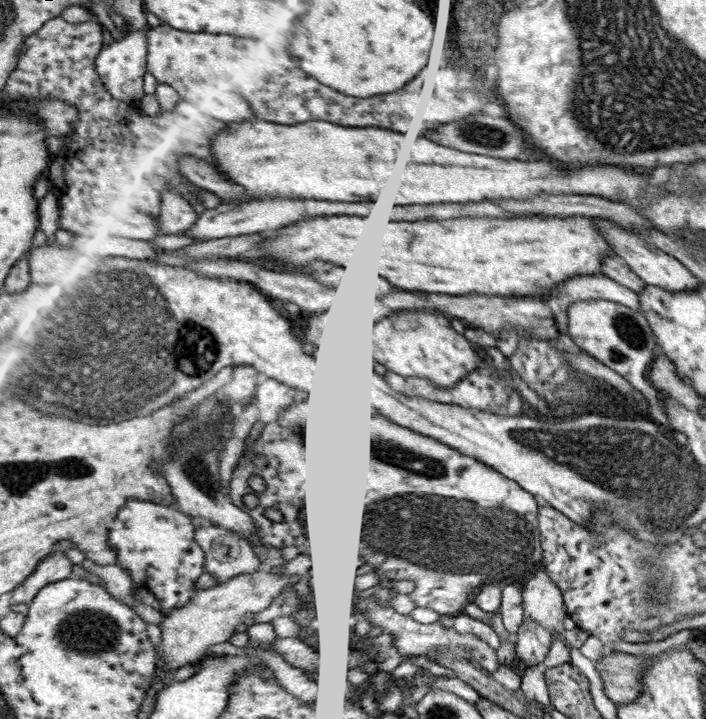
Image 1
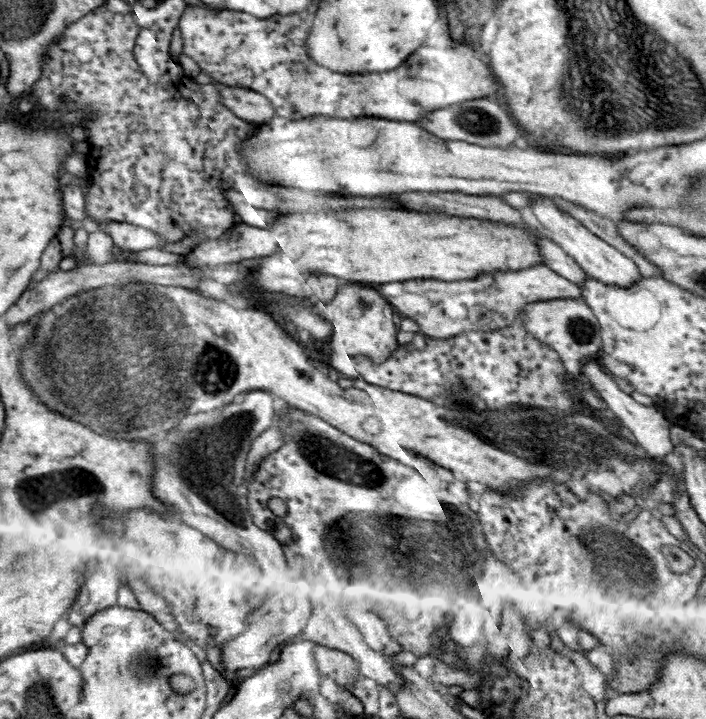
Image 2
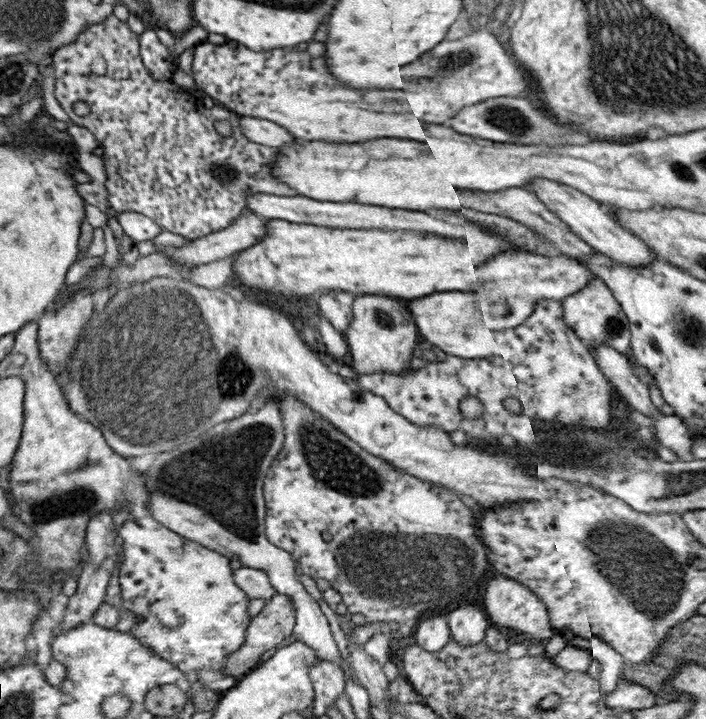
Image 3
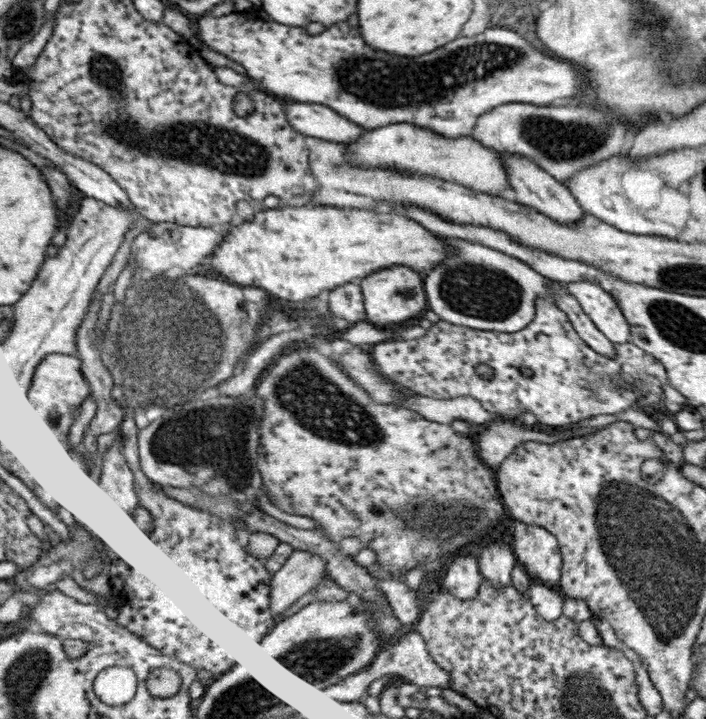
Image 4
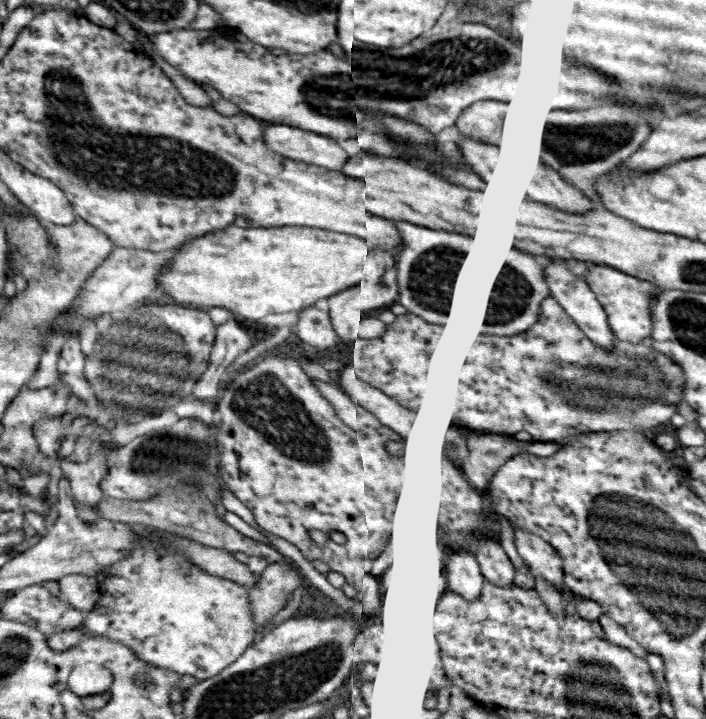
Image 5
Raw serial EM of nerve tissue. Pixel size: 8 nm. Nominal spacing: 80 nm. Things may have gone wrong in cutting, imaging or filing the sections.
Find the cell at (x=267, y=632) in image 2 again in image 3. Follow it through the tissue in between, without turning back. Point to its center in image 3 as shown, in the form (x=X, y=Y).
(x=275, y=622)

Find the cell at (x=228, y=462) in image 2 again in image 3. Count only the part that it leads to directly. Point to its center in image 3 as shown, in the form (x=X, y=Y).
(x=217, y=500)

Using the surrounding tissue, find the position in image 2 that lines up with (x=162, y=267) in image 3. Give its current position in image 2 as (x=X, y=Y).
(x=140, y=275)

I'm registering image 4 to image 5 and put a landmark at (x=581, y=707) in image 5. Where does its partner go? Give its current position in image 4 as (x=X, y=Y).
(x=570, y=705)

